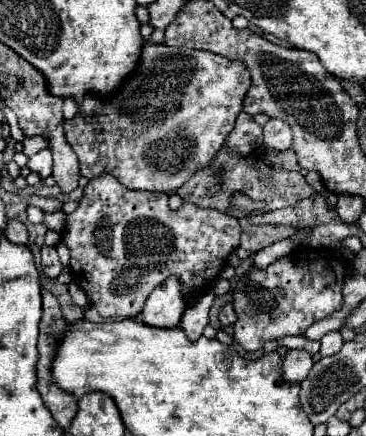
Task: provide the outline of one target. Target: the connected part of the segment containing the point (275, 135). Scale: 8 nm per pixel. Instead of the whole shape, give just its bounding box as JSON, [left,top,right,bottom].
[263,119,291,151]

